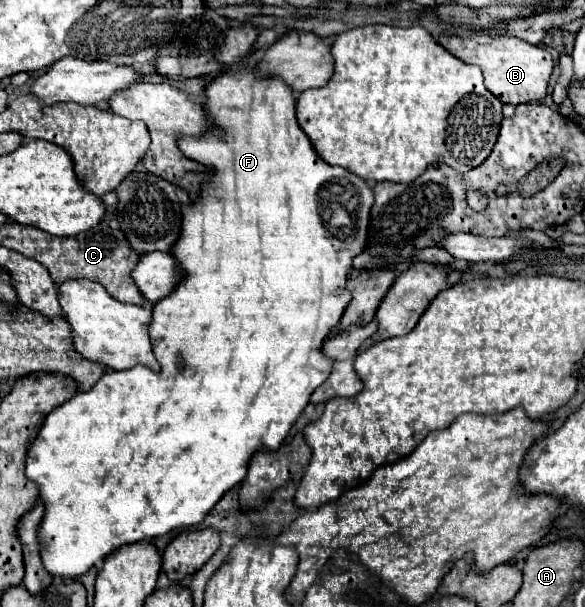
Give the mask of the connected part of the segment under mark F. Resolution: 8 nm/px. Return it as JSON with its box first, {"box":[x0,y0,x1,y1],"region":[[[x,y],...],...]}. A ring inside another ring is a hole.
{"box":[26,25,374,579],"region":[[[248,25],[232,27],[226,33],[226,41],[220,47],[216,59],[226,65],[226,71],[218,75],[206,87],[206,111],[212,115],[218,131],[212,131],[204,137],[180,139],[180,149],[190,159],[214,167],[212,183],[204,185],[204,191],[190,207],[182,207],[182,235],[172,249],[174,257],[180,259],[180,267],[184,269],[184,279],[168,297],[156,303],[152,309],[150,337],[156,343],[156,357],[162,365],[160,373],[150,369],[126,369],[126,371],[106,371],[98,383],[90,391],[78,391],[64,405],[56,407],[44,421],[36,441],[30,445],[26,455],[26,477],[38,485],[38,501],[44,505],[44,515],[38,525],[38,543],[40,557],[46,571],[52,577],[70,577],[76,579],[84,575],[96,561],[104,561],[110,553],[114,553],[122,545],[132,545],[140,541],[152,541],[158,537],[166,537],[172,531],[184,527],[196,527],[204,521],[204,517],[212,511],[212,507],[222,499],[226,491],[236,487],[246,477],[246,467],[250,457],[256,451],[276,451],[304,407],[308,405],[310,395],[316,387],[320,387],[332,369],[332,361],[322,355],[322,341],[328,337],[330,329],[340,323],[344,307],[350,303],[350,293],[346,291],[348,271],[352,269],[352,259],[364,249],[370,207],[374,203],[372,189],[358,175],[350,173],[344,167],[328,165],[320,155],[316,155],[310,139],[304,135],[296,121],[294,113],[294,95],[282,83],[282,79],[256,79],[252,73],[254,63],[250,65],[250,47],[256,41],[256,29]],[[240,67],[246,71],[240,73]],[[178,353],[184,355],[182,371],[176,369]]]}

